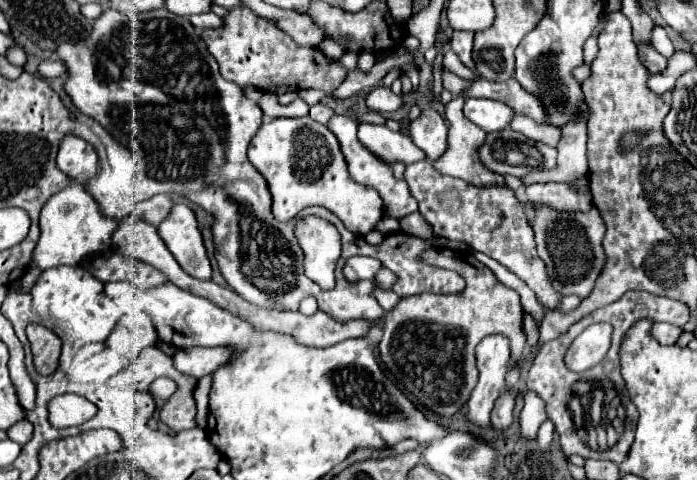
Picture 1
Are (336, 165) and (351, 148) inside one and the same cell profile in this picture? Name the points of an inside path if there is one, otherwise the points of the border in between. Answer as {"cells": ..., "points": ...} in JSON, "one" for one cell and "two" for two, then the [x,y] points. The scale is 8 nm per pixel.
{"cells":"two","points":[[327,125],[338,139],[342,154],[348,163],[349,175],[357,183],[365,184],[378,191],[380,198],[383,200],[384,214]]}

